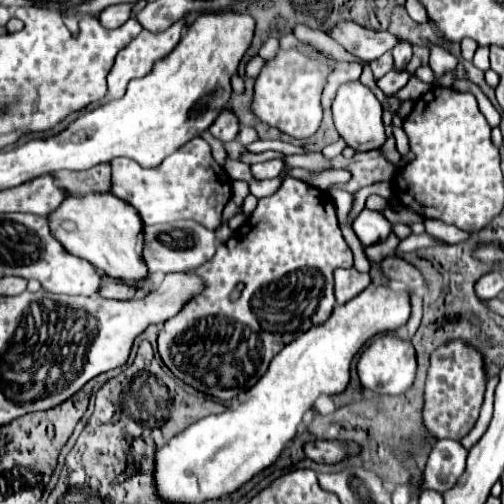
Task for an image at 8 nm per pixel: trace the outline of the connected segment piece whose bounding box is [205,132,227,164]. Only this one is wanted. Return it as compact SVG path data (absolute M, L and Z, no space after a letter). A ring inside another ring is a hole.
M205 132L205 140L207 140L207 142L211 144L211 148L213 148L213 158L215 158L215 162L225 164L225 160L227 160L227 152L225 152L223 144L221 144L219 140L215 140L209 132Z

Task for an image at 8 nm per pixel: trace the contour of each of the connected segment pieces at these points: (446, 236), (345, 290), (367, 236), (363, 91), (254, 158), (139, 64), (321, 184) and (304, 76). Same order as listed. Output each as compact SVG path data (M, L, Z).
M443 222L433 224L433 226L425 226L425 230L431 232L433 236L437 236L439 240L447 242L447 244L457 244L457 242L463 242L463 240L467 240L467 238L471 236L471 234L467 234L467 232L459 230L459 228L447 226L447 224L443 224Z
M337 268L335 270L335 298L337 304L345 304L347 300L355 298L359 292L363 292L371 284L369 274L361 274L355 268Z
M363 210L355 220L353 220L353 230L357 234L357 238L361 240L363 246L371 246L371 244L379 244L385 242L391 234L391 224L389 220L375 210Z
M359 80L345 82L345 84L339 86L337 96L333 100L335 128L341 134L341 138L345 138L345 142L351 148L355 148L357 152L367 152L367 150L381 148L381 144L385 142L385 128L383 128L383 122L381 122L381 114L383 114L383 108L381 108L379 100Z
M265 151L265 152L258 153L258 154L244 152L240 160L249 165L253 165L259 162L265 162L267 160L271 160L274 158L283 160L284 155L279 152L275 152L275 151Z
M179 20L179 22L175 22L175 26L171 26L165 32L159 32L159 34L143 30L139 34L139 38L135 38L129 46L125 46L117 54L115 64L107 76L107 86L109 86L111 98L121 98L129 80L147 76L151 72L153 64L157 60L163 60L173 50L173 46L181 40L183 24L185 24L185 20Z
M345 169L323 171L321 176L313 176L311 184L321 191L327 191L332 184L346 183L351 179L351 174Z
M279 48L275 58L265 62L261 74L255 78L253 102L251 102L253 114L263 124L277 128L291 138L311 138L319 130L323 120L321 94L329 74L333 72L333 64L337 64L337 60L331 54L325 52L319 54L327 62L313 60L307 54L303 54L299 48L291 48L291 50Z

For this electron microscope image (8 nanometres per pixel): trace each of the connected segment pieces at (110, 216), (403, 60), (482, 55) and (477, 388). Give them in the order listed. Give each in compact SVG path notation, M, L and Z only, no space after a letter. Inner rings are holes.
M67 192L59 210L49 214L49 224L55 238L69 254L89 260L109 278L123 282L141 282L149 278L149 270L143 264L143 222L133 206L113 194L91 192L85 196L73 196Z
M399 40L397 46L391 52L393 52L393 58L395 58L395 68L405 70L405 64L411 60L411 54L413 54L411 42L409 40Z
M477 48L475 56L473 56L473 64L475 64L479 70L487 72L487 70L489 70L489 50L487 50L487 48Z
M453 340L431 354L431 366L425 384L425 408L423 420L437 438L461 440L475 424L485 394L483 358L479 350Z

